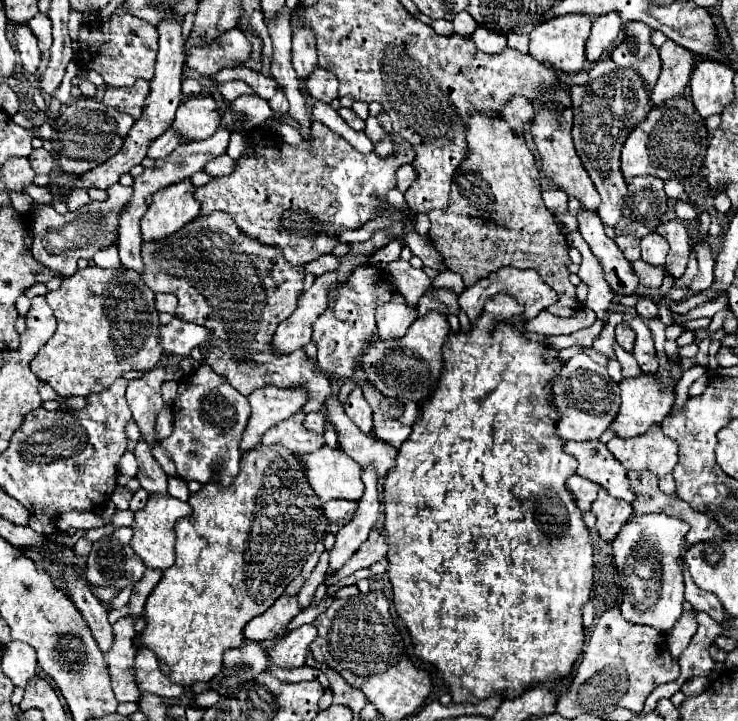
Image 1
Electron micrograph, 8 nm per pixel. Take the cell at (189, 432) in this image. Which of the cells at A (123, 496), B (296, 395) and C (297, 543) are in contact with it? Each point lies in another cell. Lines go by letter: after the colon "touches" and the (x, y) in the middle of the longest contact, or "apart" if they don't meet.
A: apart
B: touches (245, 425)
C: touches (235, 476)

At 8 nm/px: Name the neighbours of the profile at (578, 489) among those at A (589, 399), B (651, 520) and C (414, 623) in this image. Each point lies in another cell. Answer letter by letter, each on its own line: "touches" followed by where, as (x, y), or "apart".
A: apart
B: apart
C: touches (571, 494)

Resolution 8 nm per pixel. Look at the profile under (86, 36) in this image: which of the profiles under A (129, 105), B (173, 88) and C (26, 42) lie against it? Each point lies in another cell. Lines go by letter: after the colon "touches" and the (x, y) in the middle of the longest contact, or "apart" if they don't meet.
A: touches (128, 86)
B: touches (157, 52)
C: apart

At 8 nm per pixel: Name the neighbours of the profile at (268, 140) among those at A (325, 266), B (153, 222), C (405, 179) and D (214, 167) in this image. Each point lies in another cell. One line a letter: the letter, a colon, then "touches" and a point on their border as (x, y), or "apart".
A: touches (316, 259)
B: touches (197, 201)
C: touches (395, 172)
D: touches (225, 174)

